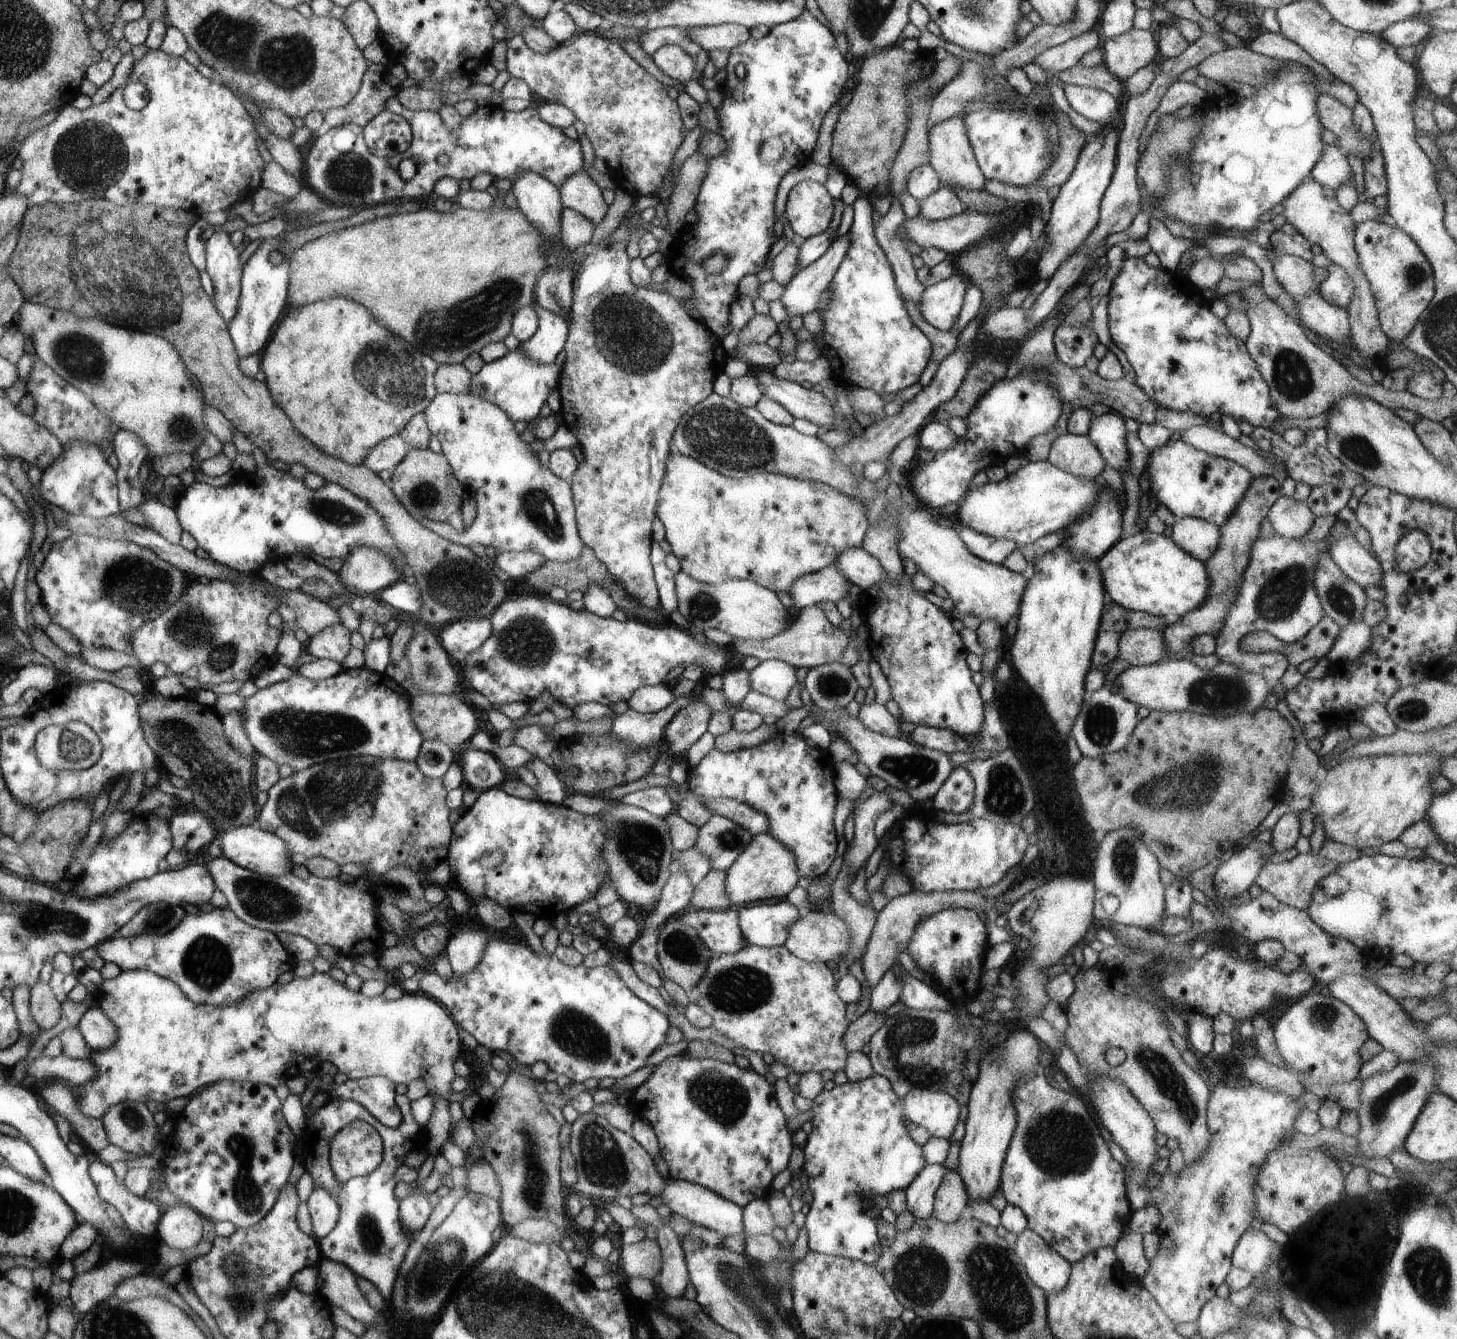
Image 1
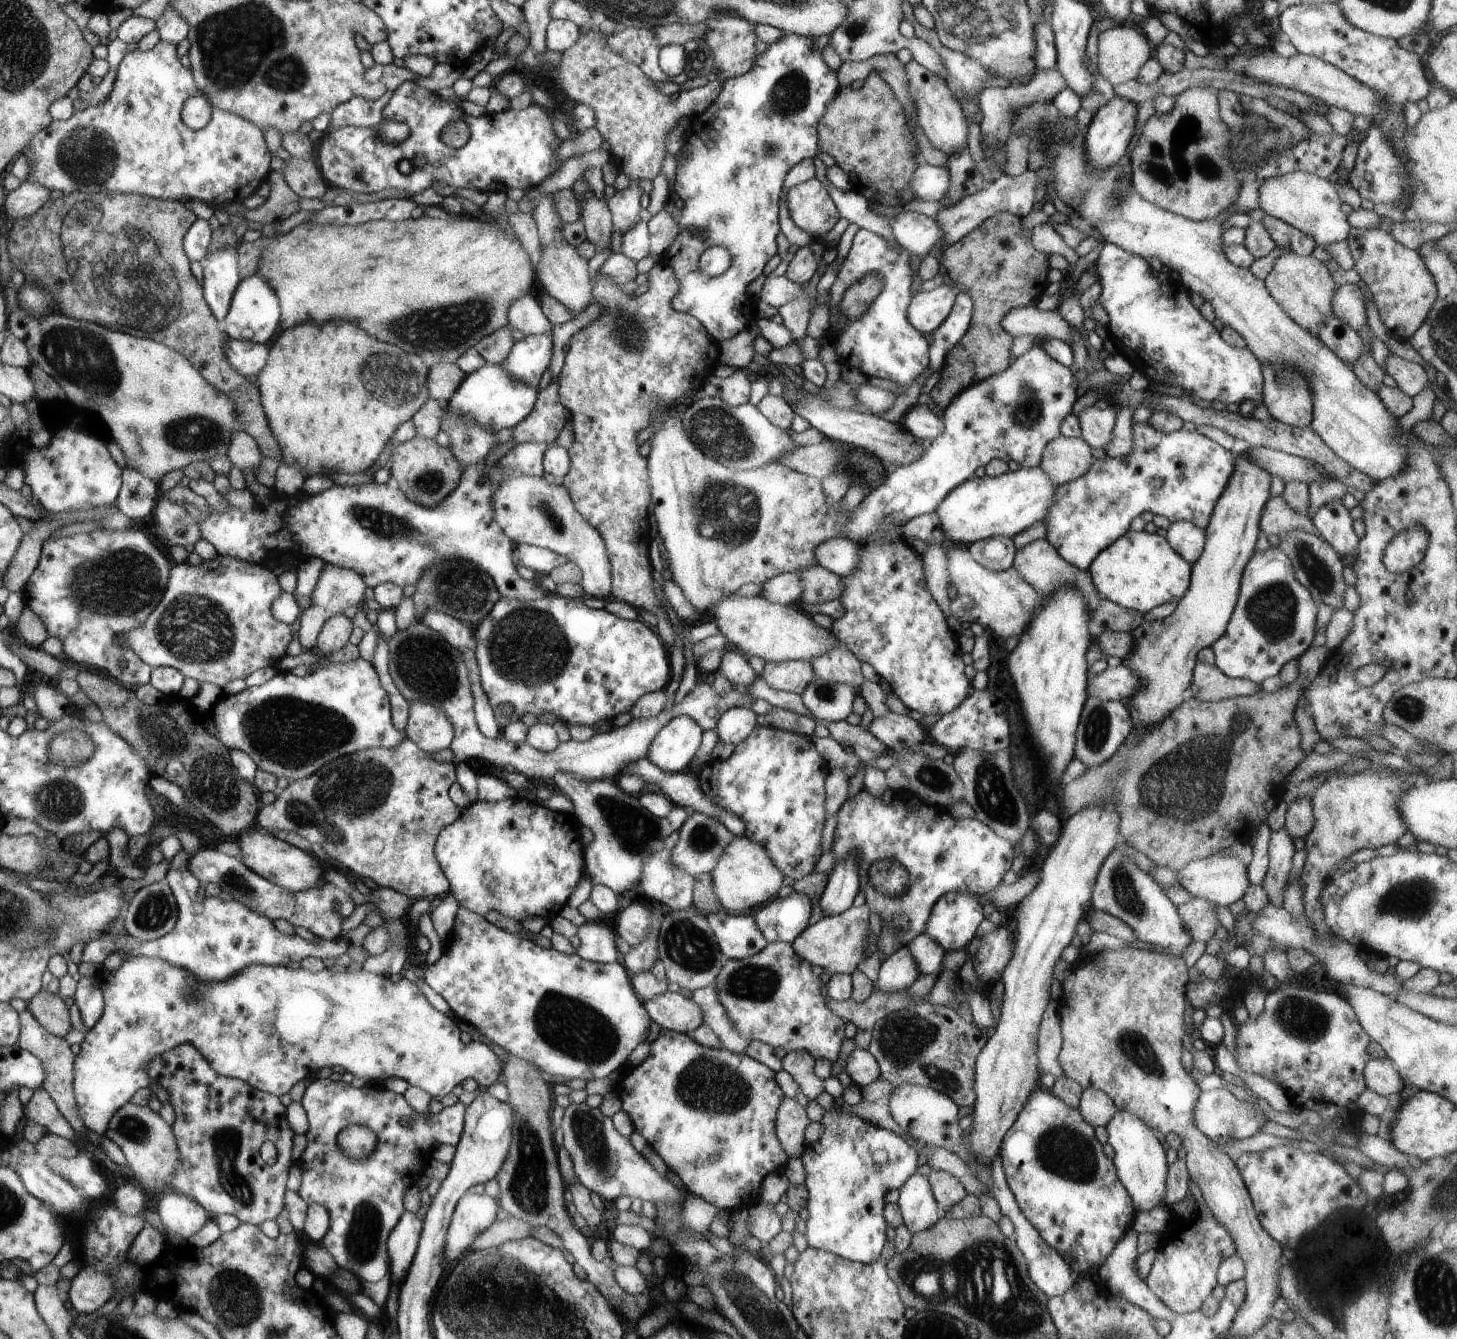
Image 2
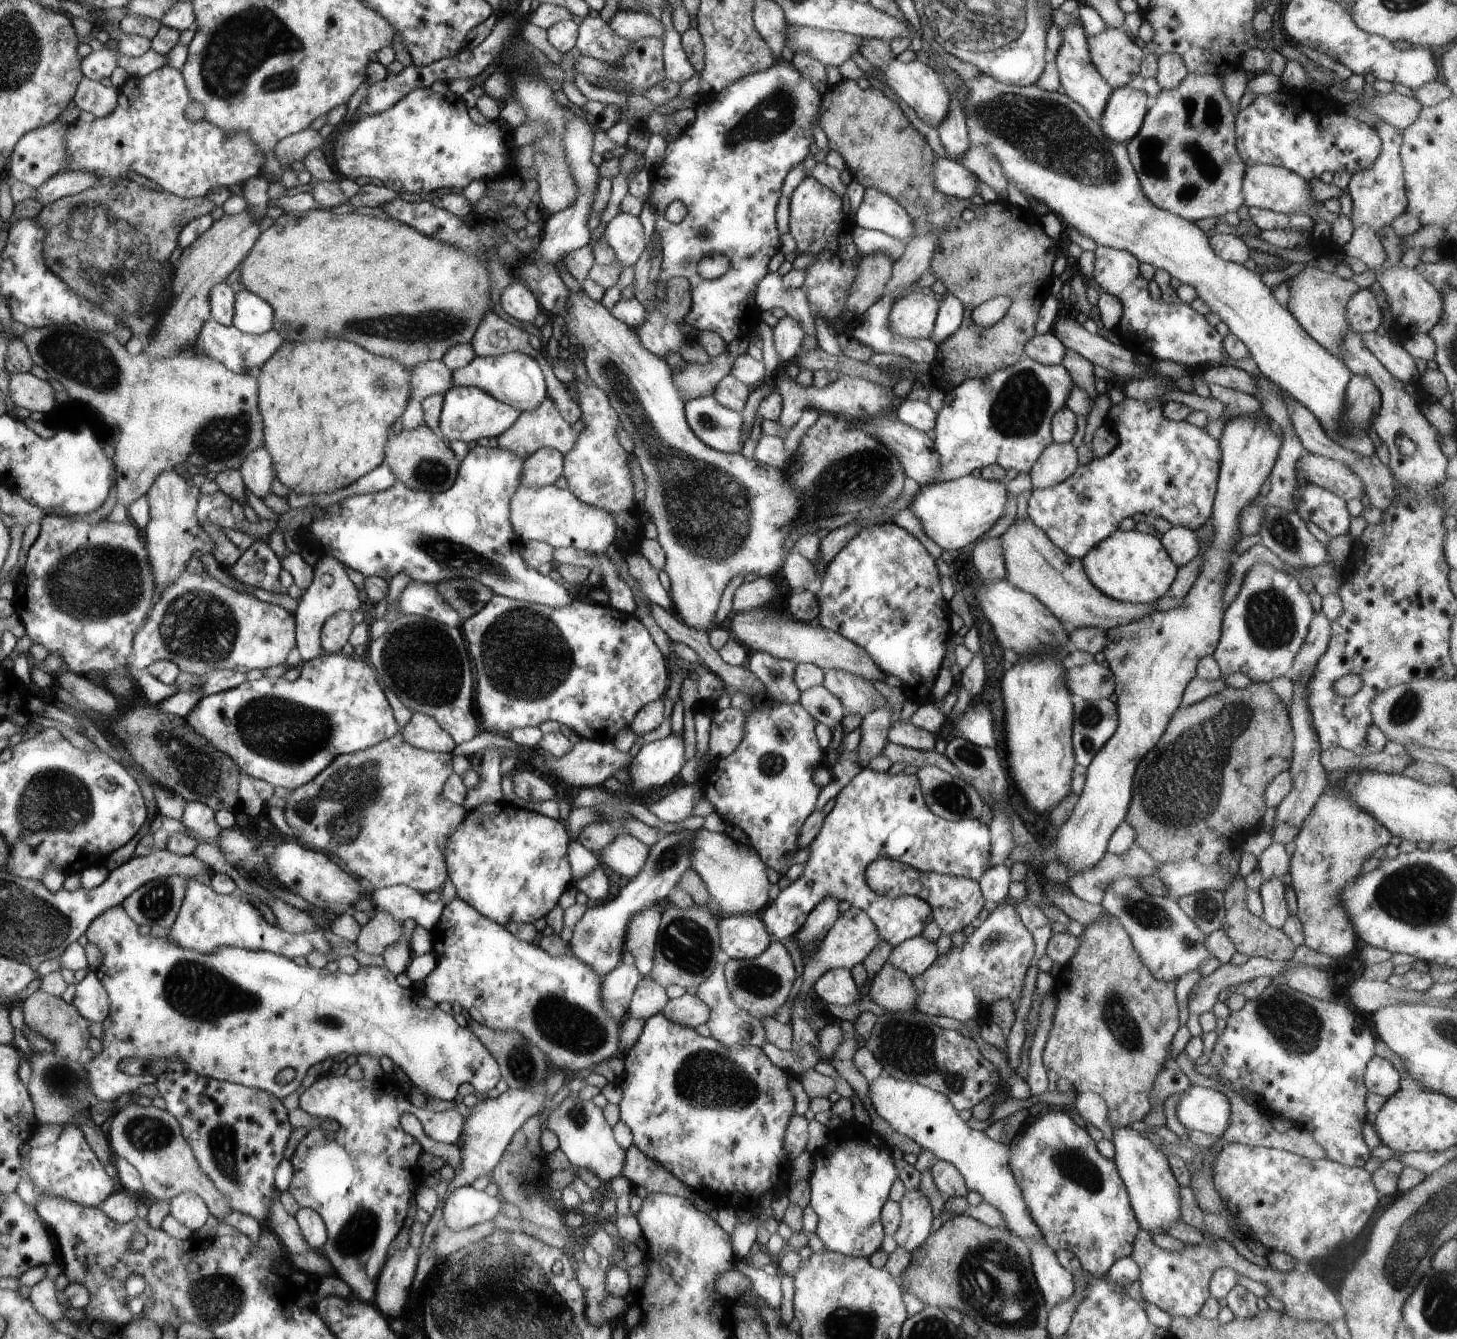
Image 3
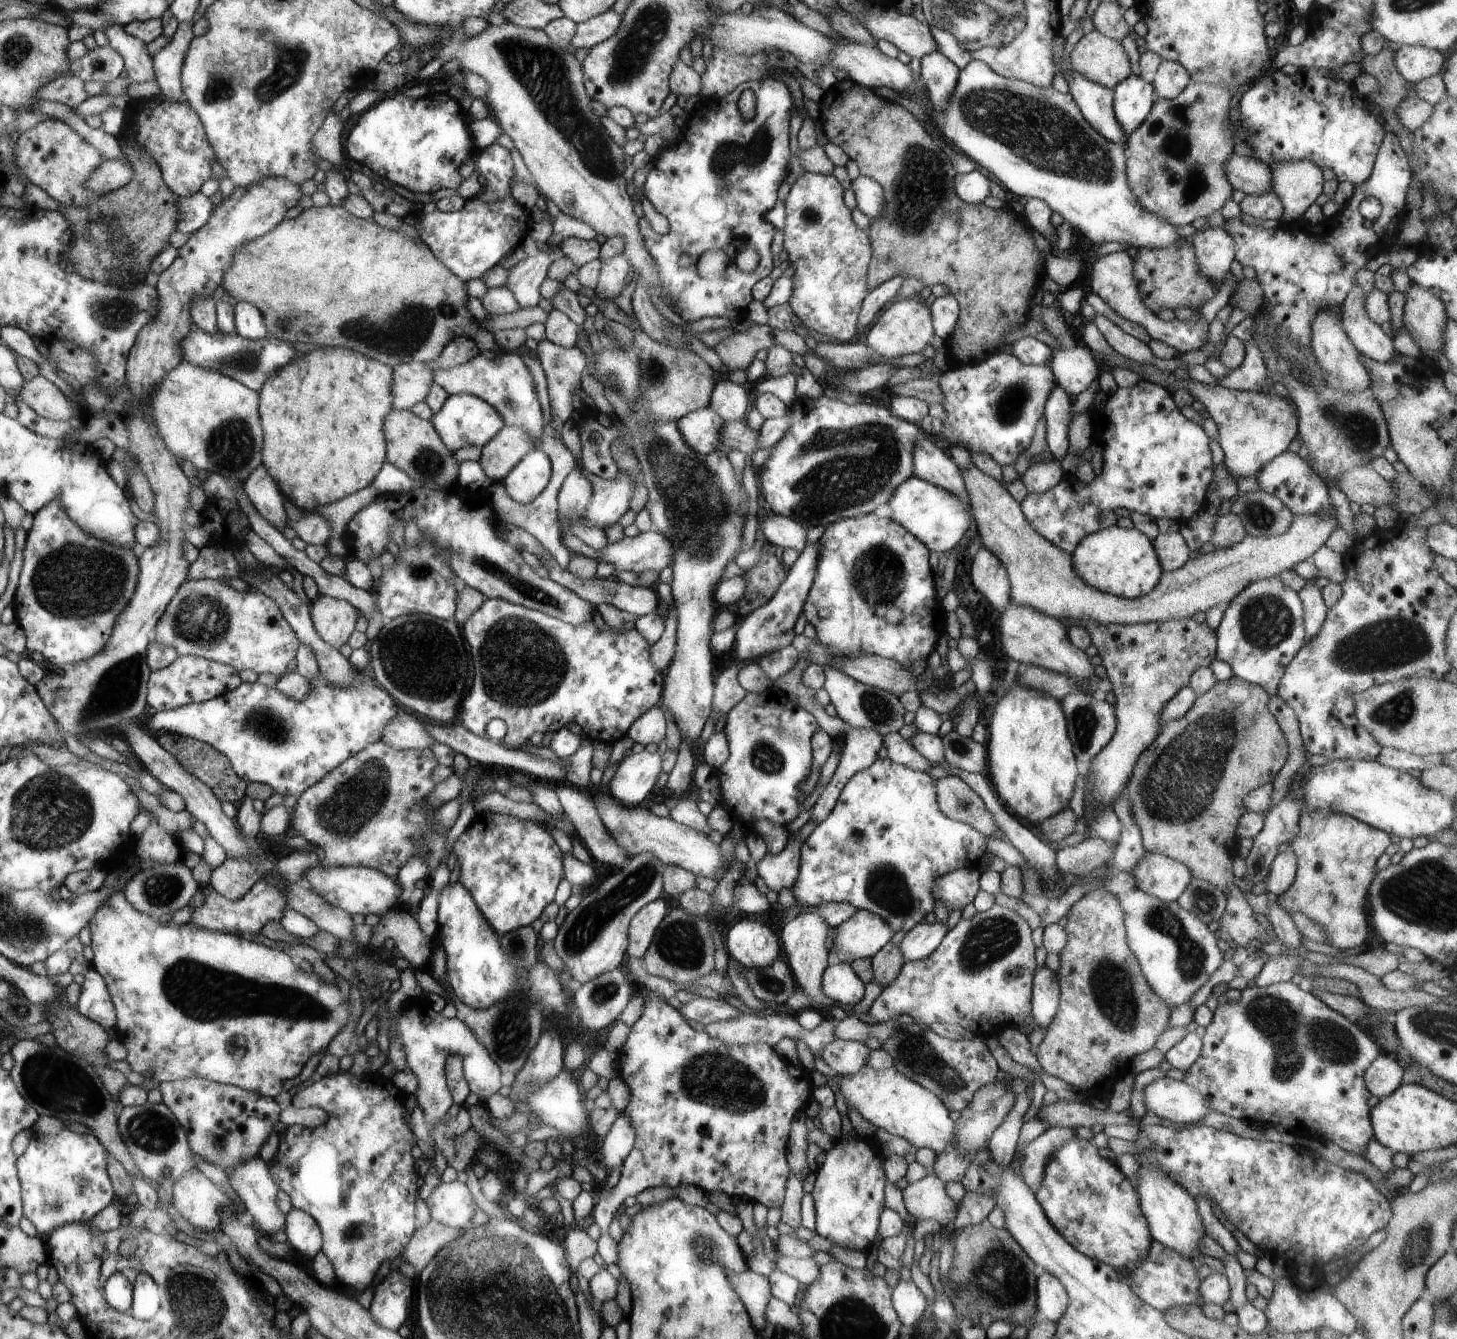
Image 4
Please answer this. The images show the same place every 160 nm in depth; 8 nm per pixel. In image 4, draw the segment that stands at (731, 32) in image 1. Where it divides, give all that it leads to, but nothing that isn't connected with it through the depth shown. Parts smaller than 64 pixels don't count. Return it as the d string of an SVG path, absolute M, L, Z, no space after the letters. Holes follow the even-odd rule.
M610 9L587 21L577 23L571 45L574 49L591 49L594 45L610 38L618 30L621 18L622 15L618 15Z

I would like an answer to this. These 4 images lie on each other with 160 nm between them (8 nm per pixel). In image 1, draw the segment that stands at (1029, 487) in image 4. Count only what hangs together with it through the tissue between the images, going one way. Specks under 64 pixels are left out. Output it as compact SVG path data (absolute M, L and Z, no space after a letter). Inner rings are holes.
M1064 434L1050 448L1047 462L1078 478L1097 479L1106 462L1088 436Z

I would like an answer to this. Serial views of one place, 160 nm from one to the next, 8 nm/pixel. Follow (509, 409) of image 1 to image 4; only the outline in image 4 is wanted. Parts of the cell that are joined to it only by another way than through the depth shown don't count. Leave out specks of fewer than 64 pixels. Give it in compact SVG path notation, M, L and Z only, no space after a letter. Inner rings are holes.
M466 393L450 395L443 407L433 413L431 422L446 446L450 446L450 450L465 449L470 446L482 448L506 427L504 419L496 408L490 406L490 403L484 399Z

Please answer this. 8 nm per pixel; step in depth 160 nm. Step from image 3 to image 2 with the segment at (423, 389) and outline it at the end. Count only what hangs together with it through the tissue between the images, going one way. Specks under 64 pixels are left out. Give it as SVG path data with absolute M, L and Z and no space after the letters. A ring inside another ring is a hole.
M442 363L434 365L427 374L426 386L428 394L442 404L454 394L455 388L466 378L456 363Z

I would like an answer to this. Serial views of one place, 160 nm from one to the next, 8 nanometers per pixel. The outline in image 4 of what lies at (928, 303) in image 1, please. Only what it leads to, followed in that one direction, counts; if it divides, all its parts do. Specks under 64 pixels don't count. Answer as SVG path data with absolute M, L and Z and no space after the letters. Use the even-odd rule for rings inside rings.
M919 297L902 300L896 298L894 304L880 314L880 318L876 319L870 332L866 334L867 346L876 354L886 356L886 358L898 358L924 351L924 347L929 345L935 334L928 302Z

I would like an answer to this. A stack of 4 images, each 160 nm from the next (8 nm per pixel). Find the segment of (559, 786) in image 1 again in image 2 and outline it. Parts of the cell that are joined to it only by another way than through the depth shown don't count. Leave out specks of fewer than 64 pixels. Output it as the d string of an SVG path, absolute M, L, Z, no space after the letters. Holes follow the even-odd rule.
M416 621L406 630L398 630L392 640L388 640L389 660L388 669L390 676L400 690L402 697L408 702L426 702L435 708L444 710L444 714L452 720L454 726L454 740L450 744L454 760L452 766L468 763L469 761L482 761L486 766L511 769L528 776L538 784L553 784L556 772L570 772L584 781L594 779L606 779L622 773L622 770L640 758L648 758L648 750L652 746L652 740L658 736L658 732L676 718L687 715L698 722L702 731L712 730L716 727L720 716L730 708L740 706L751 707L755 699L747 691L735 689L716 692L714 686L702 682L696 688L690 690L686 696L669 710L660 712L658 716L650 719L634 719L626 726L618 728L610 727L606 732L597 732L586 742L568 740L561 743L554 752L536 751L525 742L512 743L499 738L487 738L482 735L477 726L476 700L473 696L473 684L470 679L469 668L466 667L465 659L460 650L456 650L446 642L437 631L431 630L425 623Z

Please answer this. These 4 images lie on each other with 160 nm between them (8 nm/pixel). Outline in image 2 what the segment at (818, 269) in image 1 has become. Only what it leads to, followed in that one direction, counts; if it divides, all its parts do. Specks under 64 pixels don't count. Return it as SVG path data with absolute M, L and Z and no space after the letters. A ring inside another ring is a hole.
M807 290L794 300L788 301L779 308L779 314L782 317L782 324L792 335L792 340L797 343L806 337L806 328L812 312Z

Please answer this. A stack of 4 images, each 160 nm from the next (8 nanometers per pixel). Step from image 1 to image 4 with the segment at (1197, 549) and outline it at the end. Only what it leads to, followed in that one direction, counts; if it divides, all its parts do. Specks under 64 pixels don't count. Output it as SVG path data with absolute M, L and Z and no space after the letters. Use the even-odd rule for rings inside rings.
M1179 532L1159 533L1153 540L1153 547L1163 572L1173 571L1184 566L1192 553Z

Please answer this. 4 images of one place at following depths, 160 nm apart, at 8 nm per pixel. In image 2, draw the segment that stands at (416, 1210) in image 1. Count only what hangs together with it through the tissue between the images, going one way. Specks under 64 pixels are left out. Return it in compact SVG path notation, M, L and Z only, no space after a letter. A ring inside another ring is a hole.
M417 1213L402 1214L401 1221L389 1236L389 1252L393 1260L393 1283L402 1284L414 1261L424 1218Z

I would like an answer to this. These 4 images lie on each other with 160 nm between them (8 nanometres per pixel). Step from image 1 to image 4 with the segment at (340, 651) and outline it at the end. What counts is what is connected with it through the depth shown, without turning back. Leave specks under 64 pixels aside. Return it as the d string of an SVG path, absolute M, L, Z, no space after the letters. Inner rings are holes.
M320 594L310 606L311 621L316 632L332 646L340 648L348 642L356 630L360 611L346 599L337 599Z

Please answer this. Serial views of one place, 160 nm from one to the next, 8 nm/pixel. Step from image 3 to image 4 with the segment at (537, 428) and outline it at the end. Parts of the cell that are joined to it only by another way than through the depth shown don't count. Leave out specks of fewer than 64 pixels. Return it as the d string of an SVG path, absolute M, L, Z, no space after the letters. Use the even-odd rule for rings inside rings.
M505 427L481 448L478 462L492 483L500 483L534 448L535 441L523 429Z

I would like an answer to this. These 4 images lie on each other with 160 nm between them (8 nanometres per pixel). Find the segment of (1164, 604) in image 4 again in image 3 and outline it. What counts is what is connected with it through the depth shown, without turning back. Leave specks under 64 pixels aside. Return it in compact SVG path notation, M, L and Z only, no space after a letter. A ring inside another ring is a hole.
M1016 517L1010 528L999 538L1002 540L1002 553L1006 562L1005 578L1012 586L1038 598L1062 624L1070 622L1077 629L1095 627L1108 631L1140 620L1156 611L1156 602L1130 604L1102 594L1089 582L1081 560L1071 558L1057 548L1030 519L1020 520Z

